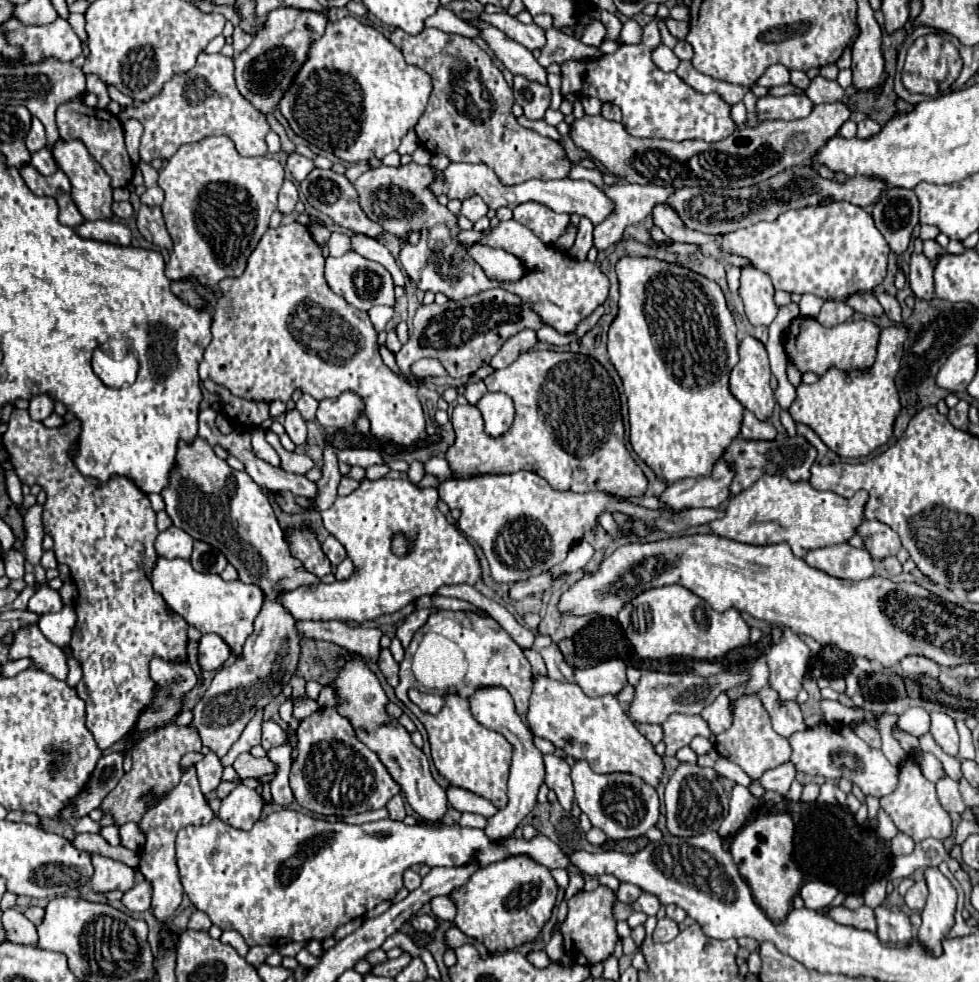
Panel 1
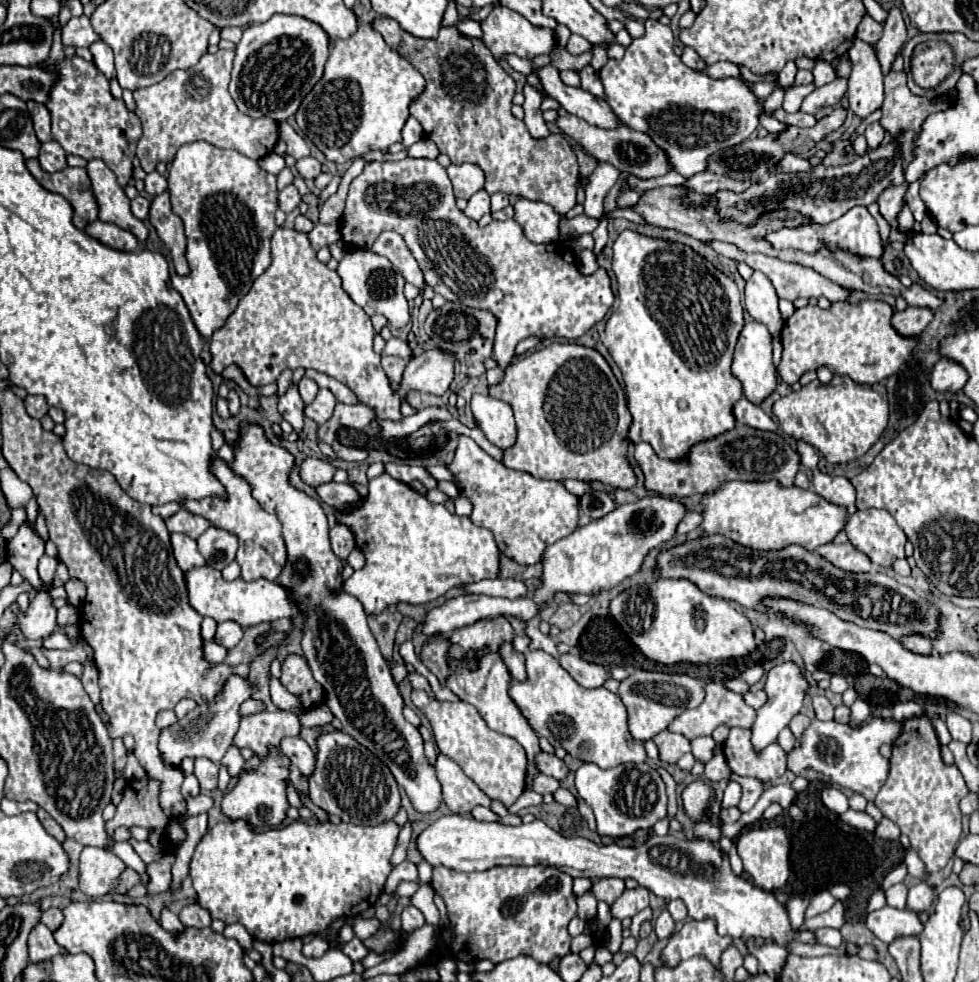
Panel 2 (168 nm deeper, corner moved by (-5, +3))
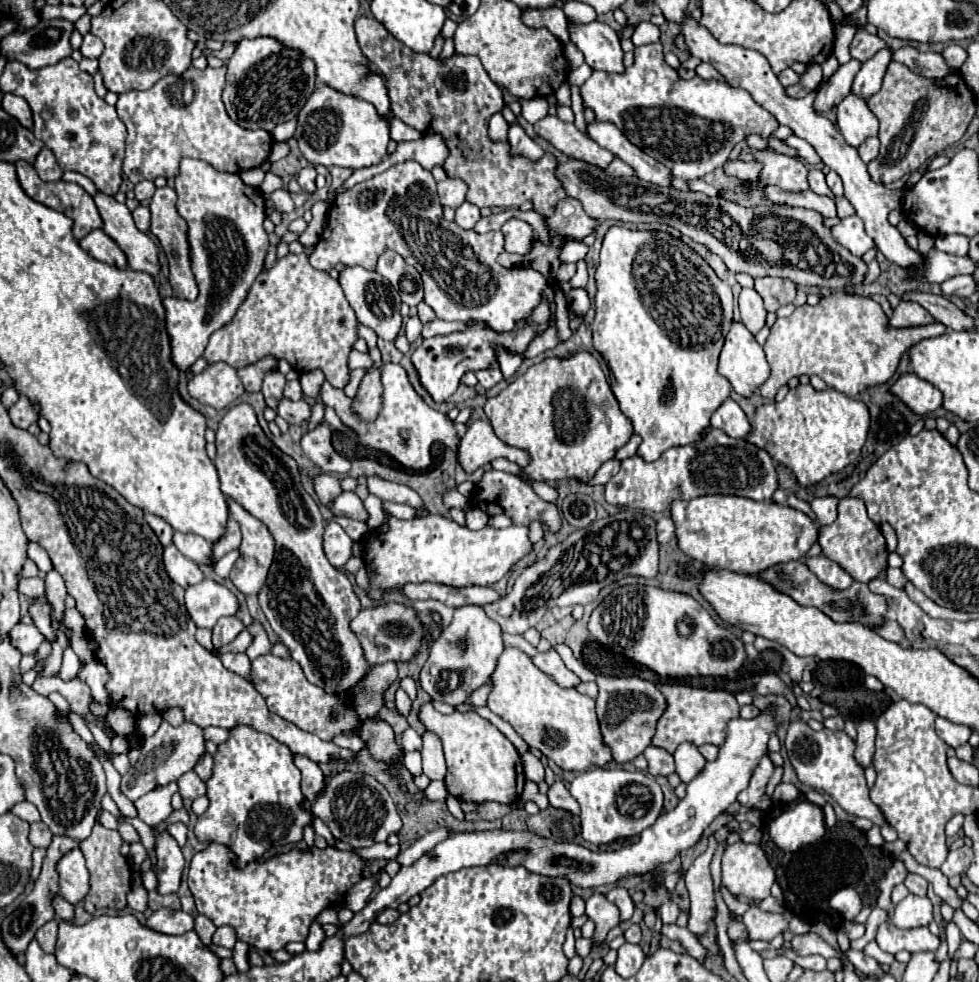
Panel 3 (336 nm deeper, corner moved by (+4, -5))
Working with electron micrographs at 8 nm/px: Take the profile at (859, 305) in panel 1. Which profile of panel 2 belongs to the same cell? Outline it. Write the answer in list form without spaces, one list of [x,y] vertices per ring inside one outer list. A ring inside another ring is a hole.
[[[706,241],[706,245],[712,247],[722,257],[728,257],[728,259],[738,261],[738,263],[744,261],[752,269],[762,271],[772,281],[772,285],[776,287],[778,297],[782,297],[782,299],[794,301],[798,297],[806,297],[806,299],[810,299],[810,297],[826,297],[826,299],[830,299],[834,303],[834,301],[846,301],[850,297],[850,293],[852,293],[850,289],[844,289],[838,283],[832,283],[830,279],[822,277],[814,269],[808,269],[808,267],[802,267],[802,265],[796,265],[796,263],[786,263],[786,261],[780,261],[778,257],[768,257],[768,255],[762,255],[762,253],[746,253],[746,251],[740,251],[736,245],[724,243],[724,241]]]

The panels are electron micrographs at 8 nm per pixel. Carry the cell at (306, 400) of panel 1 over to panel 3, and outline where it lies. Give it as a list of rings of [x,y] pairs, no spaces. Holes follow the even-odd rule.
[[[297,379],[295,381],[287,381],[287,385],[283,389],[283,395],[287,399],[291,399],[291,401],[299,401],[301,399],[301,385],[299,385],[299,381]]]

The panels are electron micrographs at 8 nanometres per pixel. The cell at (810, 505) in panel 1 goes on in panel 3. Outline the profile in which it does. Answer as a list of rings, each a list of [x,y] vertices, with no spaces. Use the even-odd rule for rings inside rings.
[[[703,495],[691,501],[673,501],[671,519],[675,523],[679,549],[687,557],[715,569],[731,569],[735,573],[749,575],[757,575],[777,563],[803,559],[803,555],[809,551],[817,537],[817,525],[805,513],[795,511],[787,505],[777,505],[773,501],[753,501],[737,495]]]

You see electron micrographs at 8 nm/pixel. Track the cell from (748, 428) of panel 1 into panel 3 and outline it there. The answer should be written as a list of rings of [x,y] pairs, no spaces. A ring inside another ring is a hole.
[[[727,399],[711,417],[711,427],[717,427],[721,431],[725,431],[729,437],[745,437],[751,431],[751,423],[747,419],[747,415],[743,413],[743,409]]]

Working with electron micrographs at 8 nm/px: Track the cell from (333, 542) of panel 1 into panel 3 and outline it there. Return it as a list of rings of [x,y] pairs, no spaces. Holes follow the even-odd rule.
[[[329,523],[325,527],[325,535],[323,535],[323,551],[325,551],[325,557],[329,559],[329,563],[333,567],[343,567],[349,557],[351,557],[351,545],[353,545],[353,539],[343,531],[341,525],[337,523]]]

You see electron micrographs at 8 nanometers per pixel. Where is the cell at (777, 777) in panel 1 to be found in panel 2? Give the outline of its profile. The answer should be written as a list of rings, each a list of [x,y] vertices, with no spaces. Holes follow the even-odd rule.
[[[732,773],[730,779],[736,781],[736,783],[740,783],[740,787],[742,787],[742,799],[740,799],[740,803],[738,803],[738,809],[740,809],[740,811],[752,809],[754,803],[756,803],[756,801],[760,799],[760,795],[764,793],[764,781],[756,779],[756,777],[742,777],[742,775],[736,775],[736,773]]]

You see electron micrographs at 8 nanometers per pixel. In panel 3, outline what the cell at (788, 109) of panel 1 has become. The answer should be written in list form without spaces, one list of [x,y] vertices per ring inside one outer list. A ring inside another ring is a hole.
[[[851,59],[849,63],[839,65],[839,69],[831,75],[827,85],[817,95],[815,111],[825,113],[825,111],[837,107],[851,93],[851,83],[859,69],[861,69],[861,61],[857,61],[857,59]]]

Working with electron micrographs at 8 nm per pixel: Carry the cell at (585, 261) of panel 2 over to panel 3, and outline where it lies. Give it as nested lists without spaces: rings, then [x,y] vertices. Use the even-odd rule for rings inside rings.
[[[573,289],[569,293],[569,301],[571,301],[571,311],[577,317],[583,317],[589,309],[589,295],[585,289]]]

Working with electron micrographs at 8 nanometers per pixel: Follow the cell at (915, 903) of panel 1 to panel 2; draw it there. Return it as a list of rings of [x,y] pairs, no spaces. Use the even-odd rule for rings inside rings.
[[[918,883],[908,891],[908,909],[928,911],[934,903],[934,889],[928,883]]]

